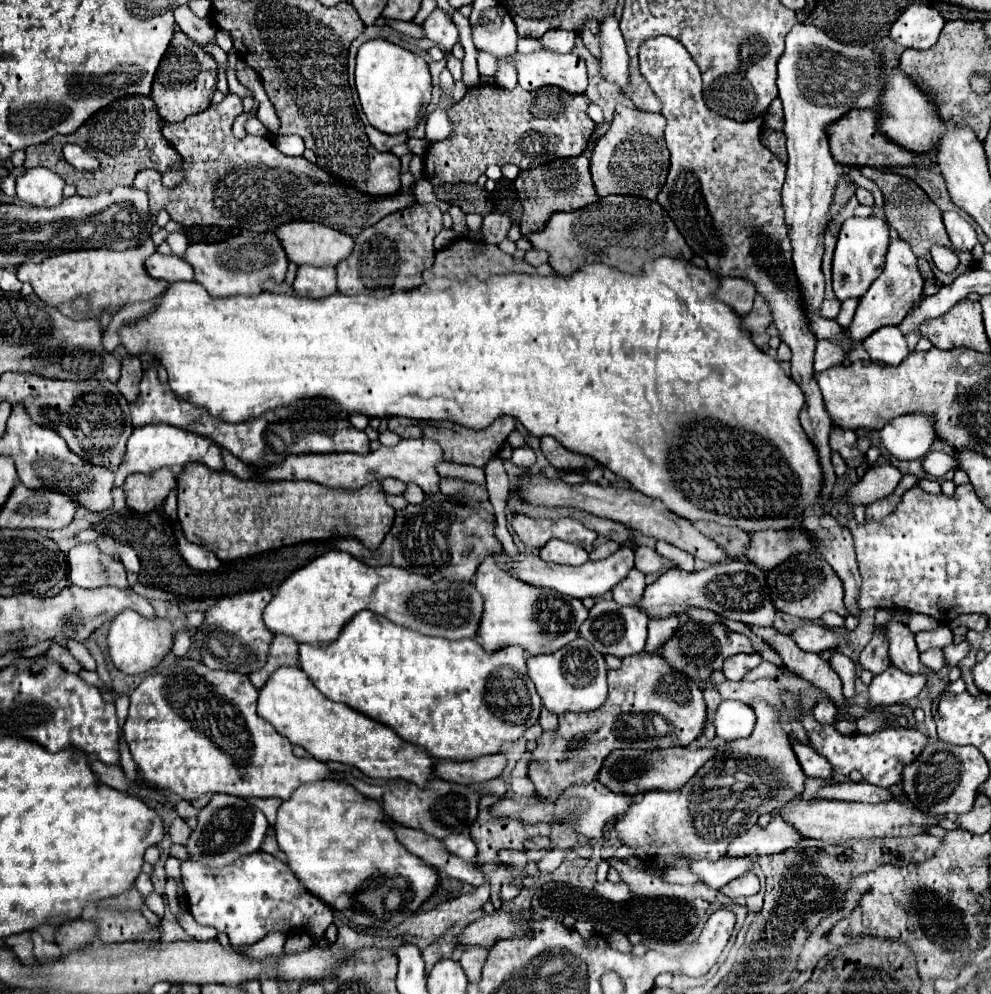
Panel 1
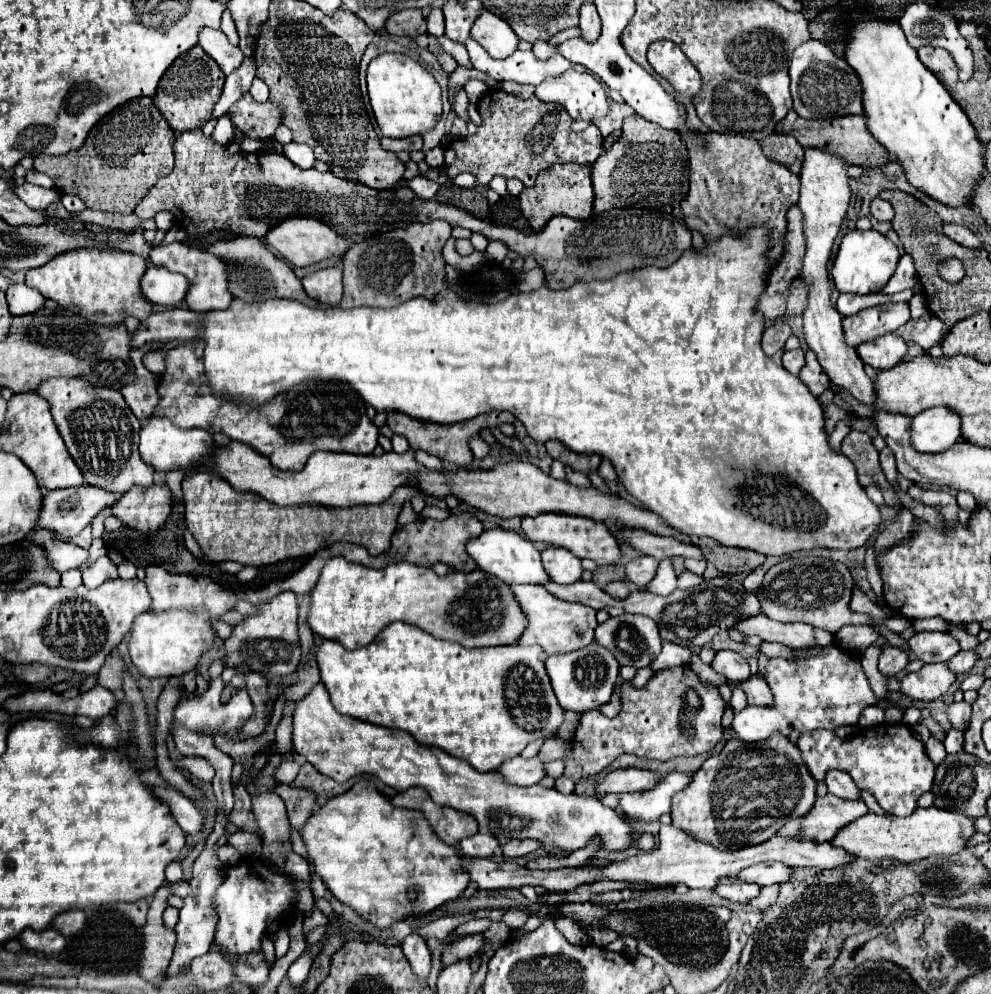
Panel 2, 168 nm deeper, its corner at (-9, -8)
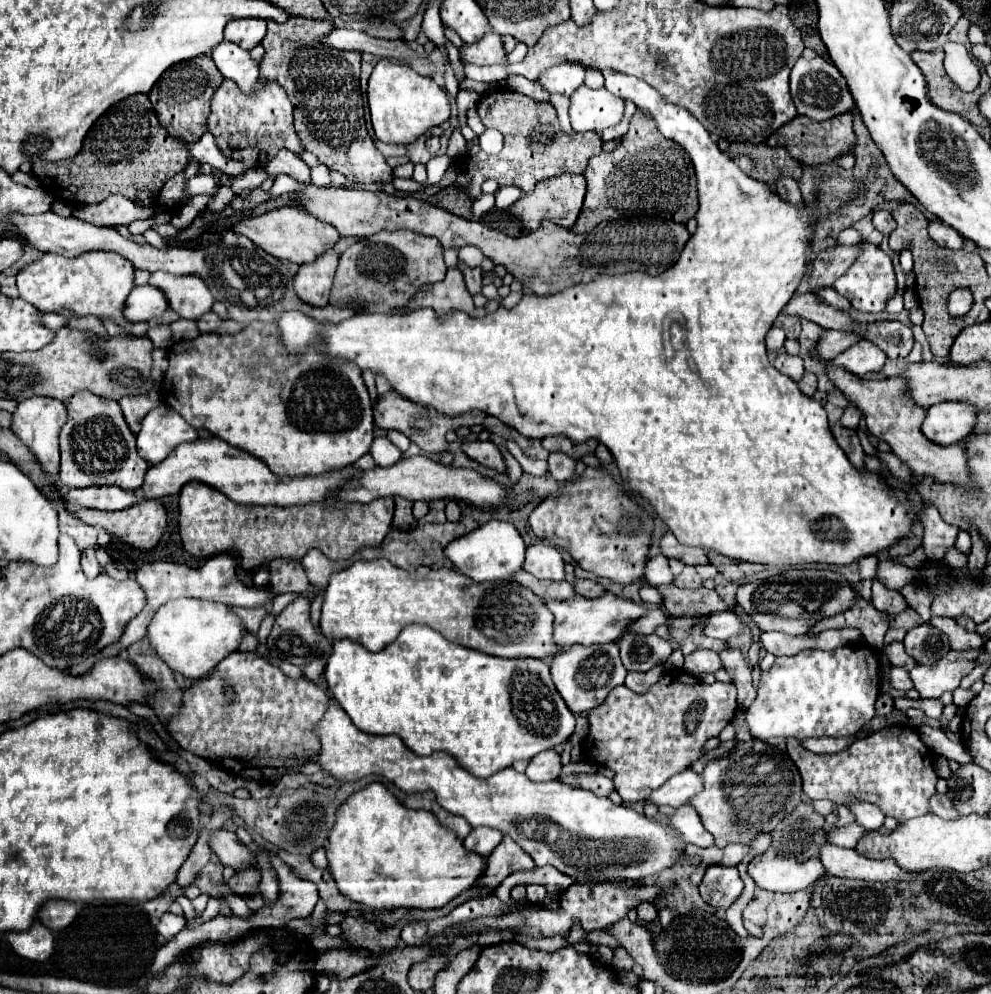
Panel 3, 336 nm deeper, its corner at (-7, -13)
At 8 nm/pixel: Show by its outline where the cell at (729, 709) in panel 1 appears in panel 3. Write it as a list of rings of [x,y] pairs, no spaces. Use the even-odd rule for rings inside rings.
[[[846,645],[834,651],[804,649],[792,657],[776,657],[768,671],[762,671],[758,683],[758,697],[746,709],[746,723],[750,735],[760,741],[770,739],[810,739],[810,737],[844,737],[860,731],[874,717],[874,703],[878,699],[878,677],[876,677],[876,651],[868,645]]]

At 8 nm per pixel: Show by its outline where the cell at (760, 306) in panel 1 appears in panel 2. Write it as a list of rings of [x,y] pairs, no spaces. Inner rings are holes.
[[[796,278],[796,280],[792,282],[792,288],[790,288],[788,314],[786,314],[786,318],[800,316],[800,314],[806,310],[806,302],[808,302],[808,286],[804,284],[804,280]]]

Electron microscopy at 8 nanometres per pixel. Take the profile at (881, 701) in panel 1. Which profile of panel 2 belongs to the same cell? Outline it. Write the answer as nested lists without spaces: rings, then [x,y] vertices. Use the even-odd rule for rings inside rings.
[[[946,662],[924,664],[918,672],[910,672],[900,682],[900,692],[912,700],[936,700],[948,692],[954,684],[956,674]]]

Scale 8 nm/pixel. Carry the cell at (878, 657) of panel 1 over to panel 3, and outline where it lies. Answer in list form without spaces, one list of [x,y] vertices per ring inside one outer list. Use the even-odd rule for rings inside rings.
[[[902,643],[886,645],[884,647],[884,653],[886,653],[886,657],[888,657],[888,661],[890,661],[892,667],[902,667],[906,671],[912,671],[914,665],[916,665],[916,661],[904,651],[904,645]]]

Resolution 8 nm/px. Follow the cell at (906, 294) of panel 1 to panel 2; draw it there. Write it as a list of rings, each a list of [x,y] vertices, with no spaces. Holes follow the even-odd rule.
[[[882,304],[876,308],[862,310],[854,316],[846,316],[842,322],[844,342],[848,346],[858,346],[862,342],[874,340],[896,328],[904,326],[910,320],[908,304]]]

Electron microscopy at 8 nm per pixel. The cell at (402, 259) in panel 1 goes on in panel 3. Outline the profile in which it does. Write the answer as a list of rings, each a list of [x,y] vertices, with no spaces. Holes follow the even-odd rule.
[[[406,229],[382,231],[350,245],[340,255],[330,303],[336,307],[350,307],[356,313],[400,313],[406,311],[408,303],[422,287],[440,283],[444,275],[446,265],[438,239]]]

